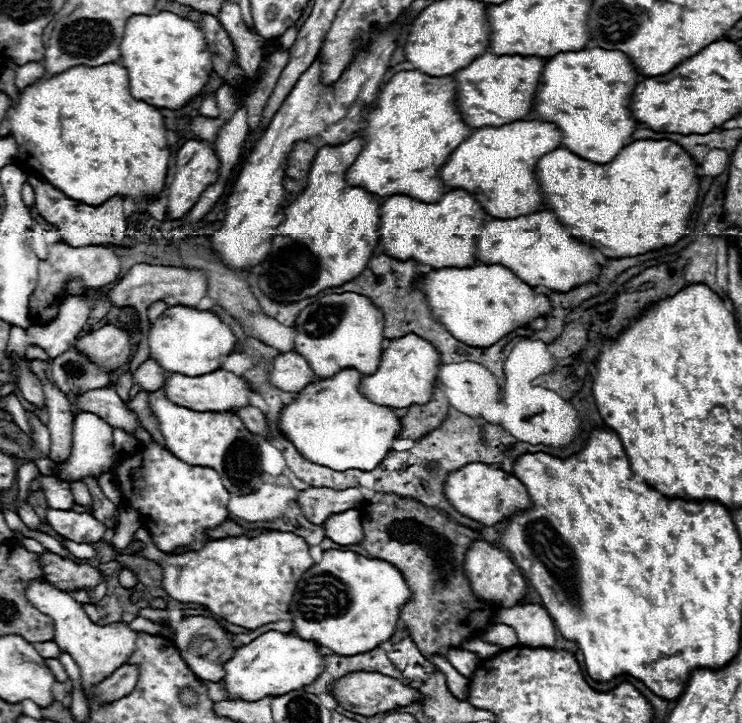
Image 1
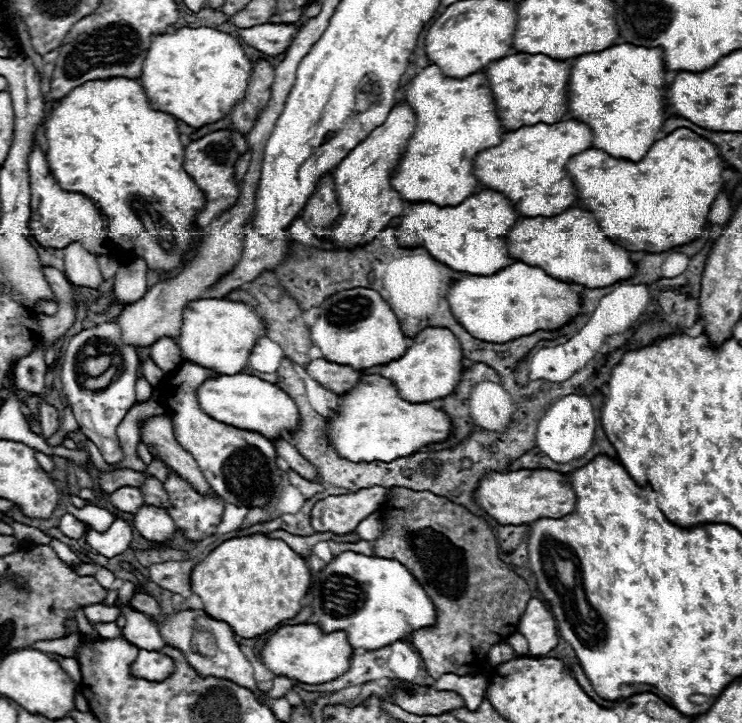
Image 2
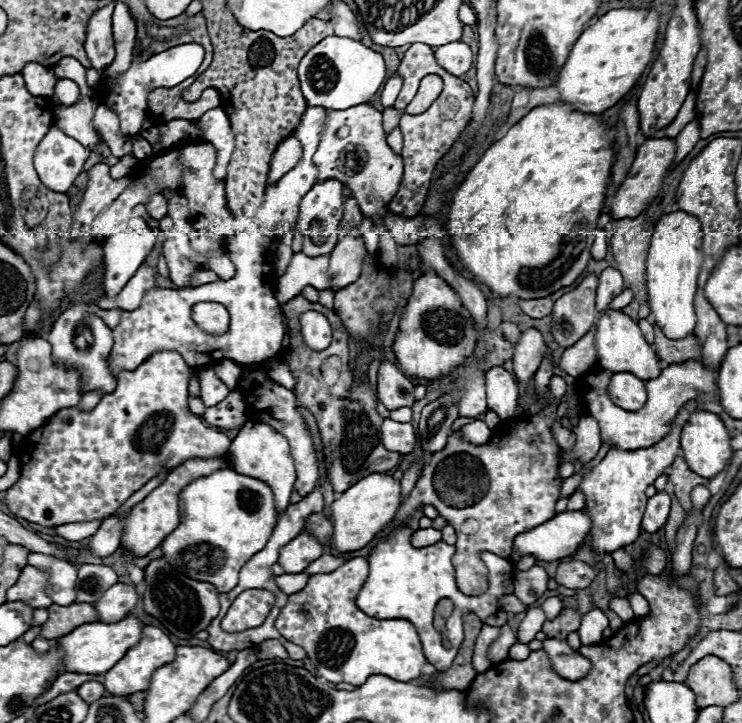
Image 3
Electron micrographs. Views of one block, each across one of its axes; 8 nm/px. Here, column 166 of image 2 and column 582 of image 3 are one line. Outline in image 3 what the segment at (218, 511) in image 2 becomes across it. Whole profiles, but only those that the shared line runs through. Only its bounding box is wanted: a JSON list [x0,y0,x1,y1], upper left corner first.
[580,400,698,554]

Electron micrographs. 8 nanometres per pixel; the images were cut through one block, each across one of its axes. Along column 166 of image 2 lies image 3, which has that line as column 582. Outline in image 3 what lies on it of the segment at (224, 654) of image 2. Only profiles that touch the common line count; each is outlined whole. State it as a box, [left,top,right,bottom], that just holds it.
[578,608,608,646]

